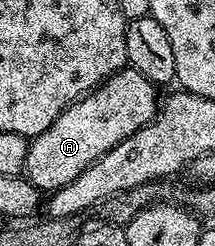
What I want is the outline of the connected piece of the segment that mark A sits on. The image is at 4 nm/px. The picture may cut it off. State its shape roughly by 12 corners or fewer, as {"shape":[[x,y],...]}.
{"shape":[[127,67],[30,141],[24,176],[64,188],[154,118]]}

